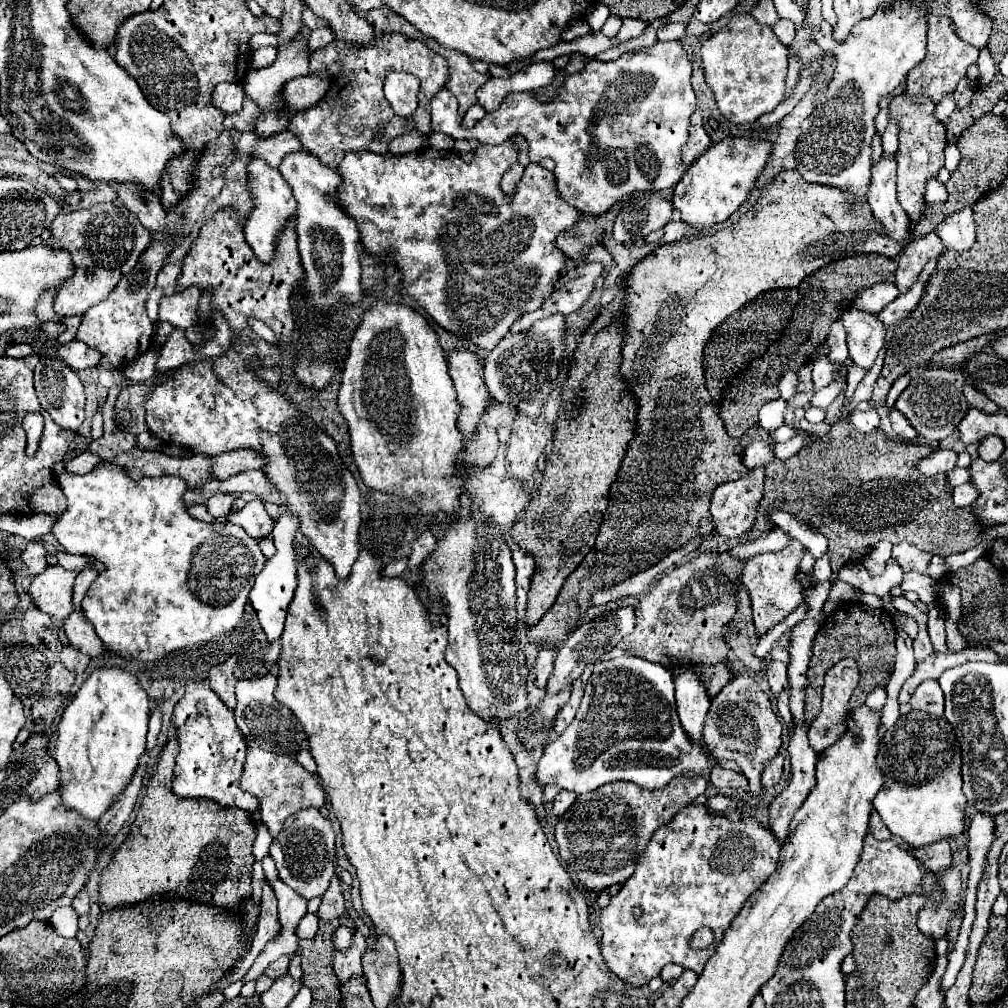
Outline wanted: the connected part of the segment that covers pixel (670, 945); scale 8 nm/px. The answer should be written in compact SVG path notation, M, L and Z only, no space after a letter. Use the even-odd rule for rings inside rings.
M687 806L679 810L669 824L655 830L647 850L635 866L633 876L623 882L609 906L601 910L601 954L609 970L633 986L647 986L653 976L659 976L665 964L679 964L701 974L749 894L775 872L779 850L781 844L775 834L771 834L771 830L761 826L755 818L733 822L725 816L709 812L705 806ZM703 926L713 932L715 940L709 948L697 950L691 946L691 938Z

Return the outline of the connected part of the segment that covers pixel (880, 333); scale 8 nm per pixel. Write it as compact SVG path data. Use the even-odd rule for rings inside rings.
M851 306L841 314L839 322L845 326L849 356L853 362L871 368L885 344L885 326L879 314L863 314L863 310Z

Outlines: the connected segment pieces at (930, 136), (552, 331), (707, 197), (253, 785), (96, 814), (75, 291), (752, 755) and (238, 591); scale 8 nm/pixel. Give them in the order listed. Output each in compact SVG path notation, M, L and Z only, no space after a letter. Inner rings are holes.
M903 94L895 96L889 106L889 118L895 118L899 122L899 150L895 154L897 160L897 200L911 218L911 222L921 222L923 208L925 208L925 184L929 178L935 178L939 170L945 166L945 126L933 118L935 104L925 98L919 102L913 102L905 98Z
M549 316L545 320L535 322L527 332L521 334L507 334L497 350L489 352L489 356L485 358L485 384L491 392L493 398L497 398L499 402L513 402L517 406L517 410L521 410L521 414L525 414L527 418L537 418L541 414L541 406L545 402L545 398L549 396L549 392L557 390L557 386L561 388L561 384L565 382L565 378L555 378L555 370L565 370L569 362L561 362L563 358L563 332L565 332L565 316ZM503 358L517 358L515 366L507 368L503 364Z
M725 138L713 144L703 158L691 164L683 174L671 194L673 208L681 212L681 220L693 228L709 228L713 224L725 222L747 198L753 182L767 164L771 154L769 142L745 140L745 138Z
M247 740L247 758L239 786L257 798L261 822L267 826L273 838L277 838L279 830L283 830L285 818L291 814L297 814L305 808L325 808L325 792L321 790L319 778L315 774L307 774L307 770L303 770L303 766L299 766L289 754L271 754L255 746L251 740Z
M97 668L91 672L87 682L79 688L71 704L65 708L61 722L57 726L57 748L53 758L57 760L61 772L61 792L63 804L77 810L81 816L97 820L109 808L111 800L121 794L125 784L131 780L131 774L137 766L139 756L145 752L147 742L147 724L151 716L151 700L141 688L139 678L129 674L123 668Z
M119 202L117 206L97 204L89 210L59 214L47 230L51 234L51 246L63 248L73 260L73 276L57 290L55 312L59 316L85 314L93 304L107 298L115 284L137 264L141 252L151 244L151 234L147 234L135 214L127 212Z
M749 676L733 678L715 698L703 724L703 742L717 760L733 760L749 780L749 792L761 792L761 768L781 748L781 722L771 708L769 696Z
M101 462L91 474L75 476L65 472L57 482L67 496L67 510L59 516L51 532L66 552L89 554L105 566L81 606L107 648L133 660L151 662L173 650L211 642L241 622L251 582L263 570L265 556L255 538L243 534L243 528L191 518L183 506L183 494L187 492L183 478L165 475L133 480L119 466Z

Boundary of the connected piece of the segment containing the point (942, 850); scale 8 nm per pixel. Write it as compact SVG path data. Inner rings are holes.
M947 840L943 842L935 842L931 846L923 846L923 848L909 848L909 852L919 858L923 862L925 868L933 870L933 872L941 872L941 870L947 870L953 866L953 852L951 852L951 846Z

